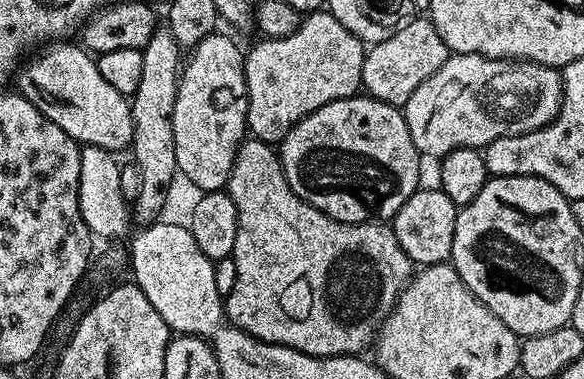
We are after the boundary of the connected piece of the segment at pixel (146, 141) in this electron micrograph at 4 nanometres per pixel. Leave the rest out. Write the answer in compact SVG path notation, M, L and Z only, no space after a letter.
M168 28L155 30L152 40L142 49L144 65L140 75L140 85L129 99L134 125L133 165L138 167L142 177L140 194L136 203L136 214L142 220L154 220L166 206L166 197L170 194L170 185L178 174L176 164L176 139L172 136L172 108L176 108L176 92L178 91L178 76L183 53L178 41Z

